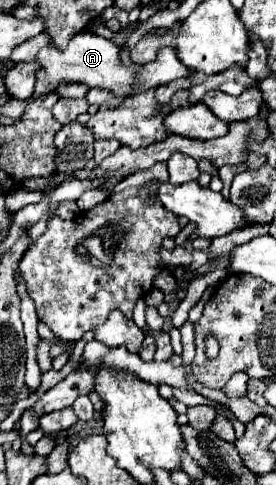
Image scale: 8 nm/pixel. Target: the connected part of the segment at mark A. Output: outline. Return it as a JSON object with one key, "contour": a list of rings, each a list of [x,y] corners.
{"contour":[[[79,32],[69,40],[69,46],[65,50],[59,50],[57,46],[45,46],[37,52],[35,64],[37,68],[37,86],[35,86],[35,94],[33,96],[41,96],[47,94],[51,90],[57,90],[59,84],[63,82],[85,82],[89,88],[105,88],[109,92],[113,92],[115,96],[129,96],[135,94],[137,90],[149,90],[149,88],[157,88],[163,86],[171,80],[177,78],[185,78],[189,72],[189,68],[185,64],[181,64],[181,60],[177,58],[173,48],[163,48],[157,54],[157,60],[145,66],[133,64],[131,68],[123,66],[117,60],[119,54],[119,46],[113,40],[105,40],[97,34],[91,32]]]}

